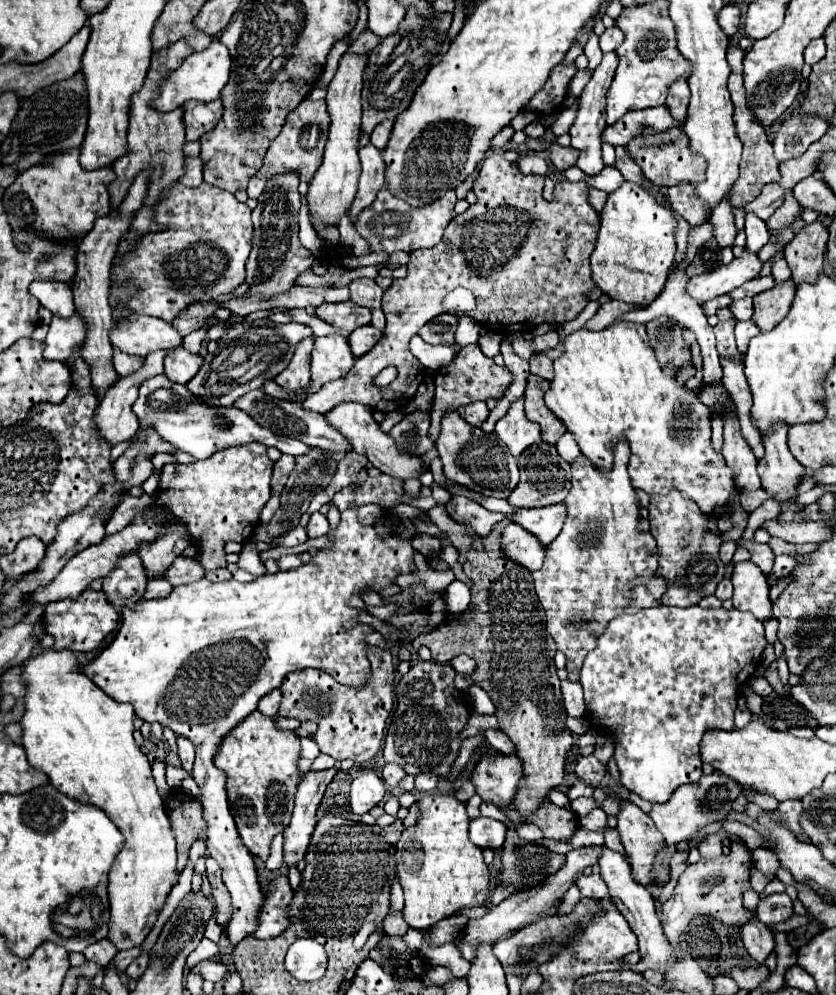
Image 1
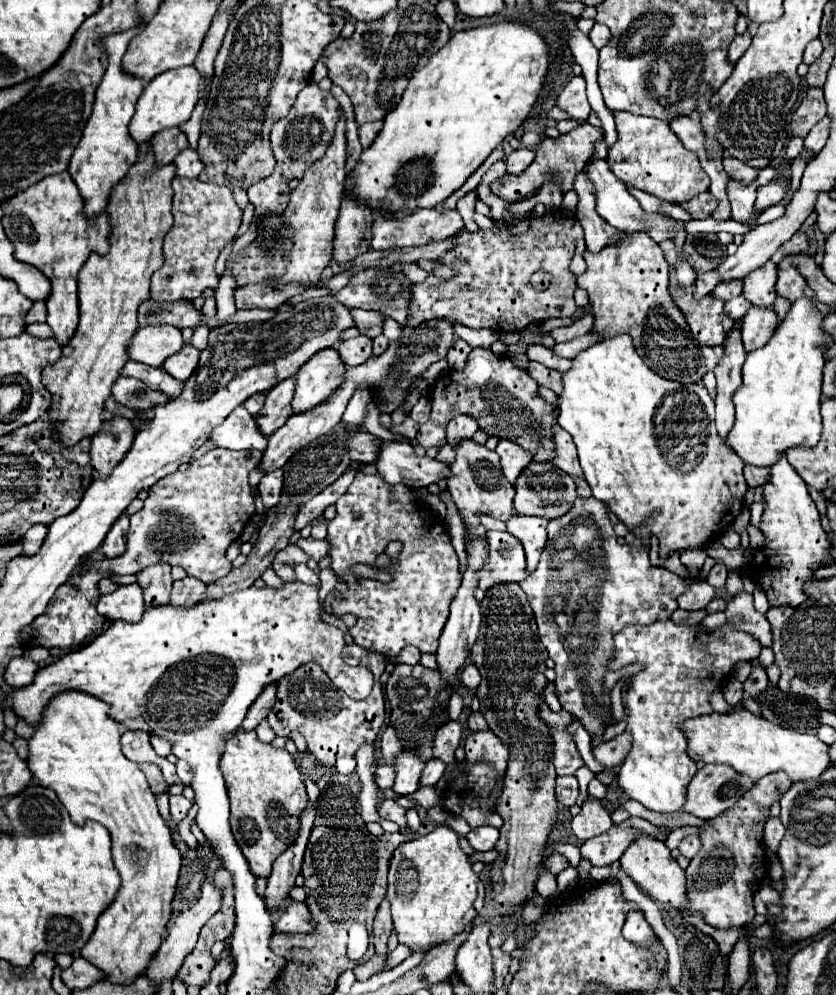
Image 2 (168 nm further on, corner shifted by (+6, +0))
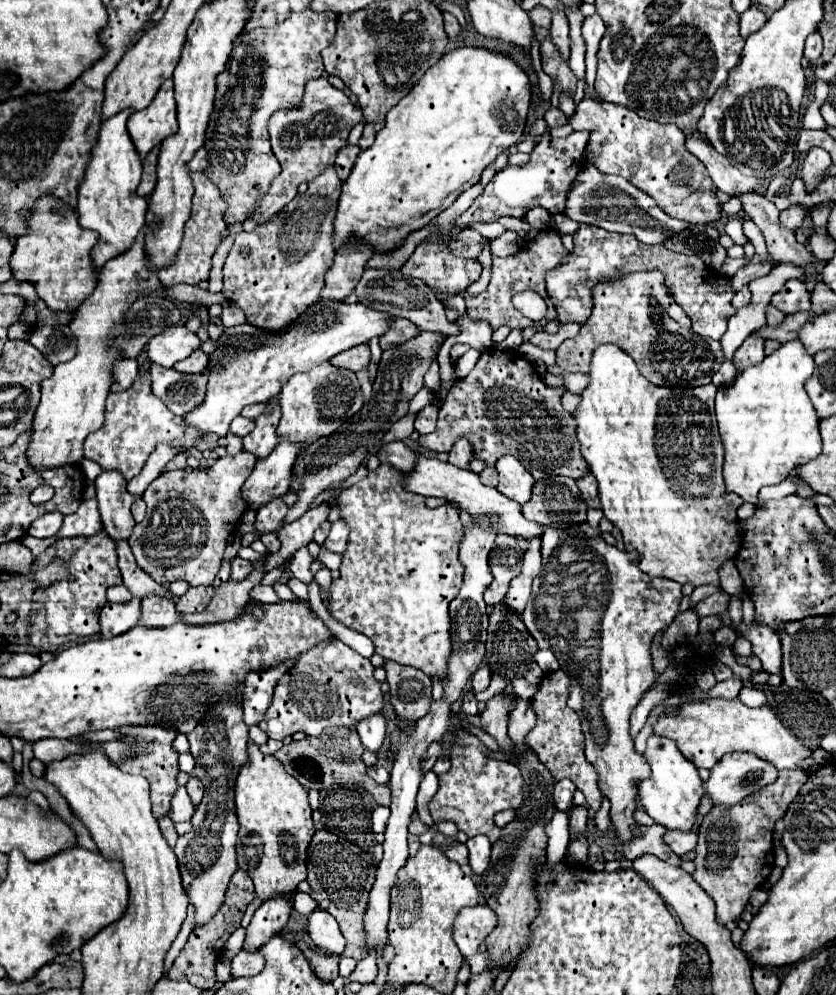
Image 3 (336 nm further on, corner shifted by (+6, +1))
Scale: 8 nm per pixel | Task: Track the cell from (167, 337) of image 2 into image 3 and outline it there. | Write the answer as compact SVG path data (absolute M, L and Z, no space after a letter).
M170 326L162 334L156 334L148 344L148 358L154 364L164 368L172 368L176 362L184 360L192 354L192 350L200 348L200 338L190 332L186 326Z

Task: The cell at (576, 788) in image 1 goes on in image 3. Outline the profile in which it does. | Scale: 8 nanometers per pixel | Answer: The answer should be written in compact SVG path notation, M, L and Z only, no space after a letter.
M560 780L556 782L554 788L554 802L558 810L568 810L572 806L572 796L576 792L576 786L570 780Z

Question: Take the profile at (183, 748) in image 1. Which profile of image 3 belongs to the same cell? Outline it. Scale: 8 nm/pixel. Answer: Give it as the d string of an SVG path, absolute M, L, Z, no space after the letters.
M190 778L190 782L186 784L186 790L188 790L188 796L190 796L192 804L198 806L200 800L202 800L202 794L204 794L204 784L202 784L202 780Z

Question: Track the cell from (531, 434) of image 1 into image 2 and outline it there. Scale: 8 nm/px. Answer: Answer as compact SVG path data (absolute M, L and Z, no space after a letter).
M498 441L496 453L500 455L500 465L506 475L506 479L514 485L520 471L532 461L532 453L526 453L526 449L520 449L514 441Z

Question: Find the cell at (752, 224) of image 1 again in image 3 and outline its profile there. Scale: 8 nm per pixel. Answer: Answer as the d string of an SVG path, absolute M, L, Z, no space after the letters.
M700 134L686 136L686 148L696 158L700 158L700 162L706 166L712 182L716 184L716 188L720 192L726 192L728 196L736 196L736 194L742 194L742 192L756 190L758 184L762 184L762 180L758 180L758 178L748 178L748 176L740 174L740 170L736 170L728 162L728 158L718 154L708 144L708 140L700 140Z

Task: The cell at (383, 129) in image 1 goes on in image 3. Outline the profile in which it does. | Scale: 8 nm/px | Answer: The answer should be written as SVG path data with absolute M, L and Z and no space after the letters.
M364 124L364 132L362 132L362 138L360 138L358 146L360 146L362 150L366 150L366 148L374 142L374 136L376 136L376 128L374 128L374 124Z

